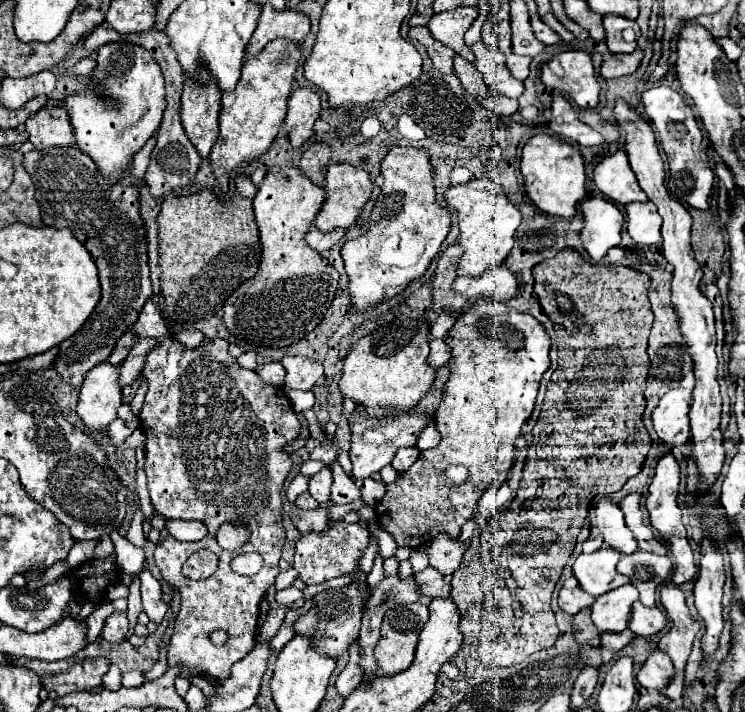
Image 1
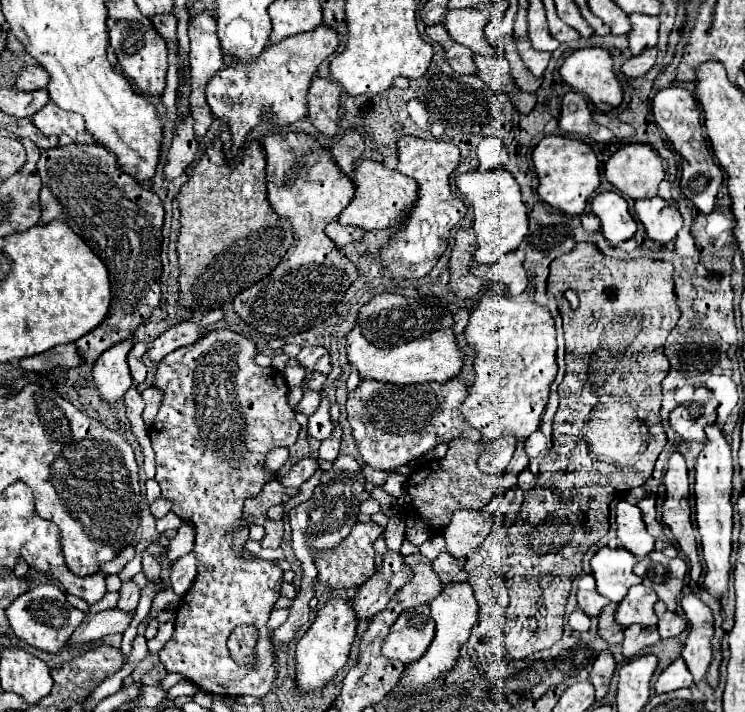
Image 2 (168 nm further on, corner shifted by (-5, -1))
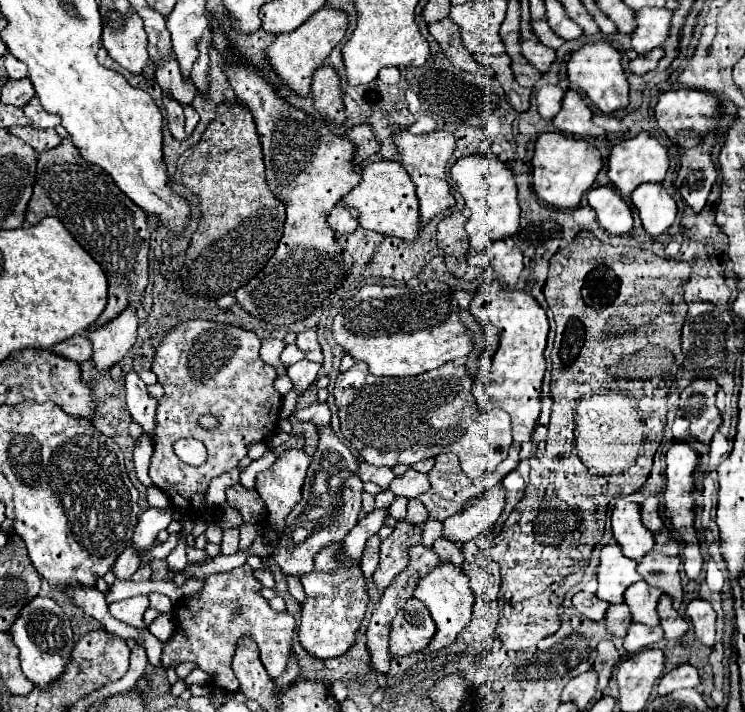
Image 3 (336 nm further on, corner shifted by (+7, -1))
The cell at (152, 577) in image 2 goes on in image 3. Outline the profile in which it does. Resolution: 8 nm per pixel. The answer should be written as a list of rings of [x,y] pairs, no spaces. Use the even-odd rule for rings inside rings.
[[[148,508],[138,524],[136,524],[136,530],[134,530],[134,538],[132,538],[132,544],[138,552],[144,552],[144,550],[150,550],[150,546],[154,544],[156,536],[160,530],[166,530],[168,524],[172,522],[172,510],[162,510],[162,508]]]

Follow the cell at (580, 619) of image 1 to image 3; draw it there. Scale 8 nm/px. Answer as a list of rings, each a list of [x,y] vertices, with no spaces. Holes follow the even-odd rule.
[[[618,604],[618,606],[610,606],[608,608],[608,612],[606,612],[606,626],[612,630],[614,636],[624,638],[630,622],[632,622],[632,616],[630,616],[626,604]]]

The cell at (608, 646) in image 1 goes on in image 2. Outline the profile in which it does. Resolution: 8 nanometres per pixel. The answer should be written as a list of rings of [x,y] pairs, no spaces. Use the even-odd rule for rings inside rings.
[[[628,626],[624,630],[622,656],[624,658],[634,658],[644,648],[656,644],[658,640],[660,640],[660,636],[658,636],[658,630],[654,626]]]

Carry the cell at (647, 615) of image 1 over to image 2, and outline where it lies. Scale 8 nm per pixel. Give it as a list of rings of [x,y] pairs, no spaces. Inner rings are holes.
[[[656,602],[656,608],[654,608],[656,616],[658,616],[658,632],[662,638],[670,638],[670,636],[678,636],[682,630],[686,630],[686,620],[676,614],[676,612],[670,612],[664,602]]]

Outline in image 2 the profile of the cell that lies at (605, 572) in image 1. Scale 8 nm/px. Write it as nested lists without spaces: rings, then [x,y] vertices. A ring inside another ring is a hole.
[[[598,548],[598,552],[590,560],[598,594],[618,604],[626,596],[630,586],[642,582],[640,576],[632,572],[636,562],[636,556],[632,556],[624,548]]]

